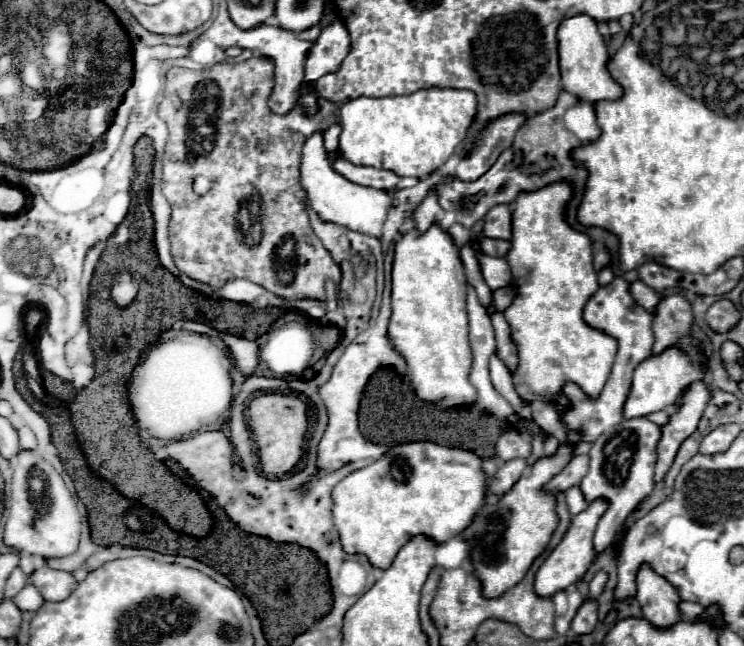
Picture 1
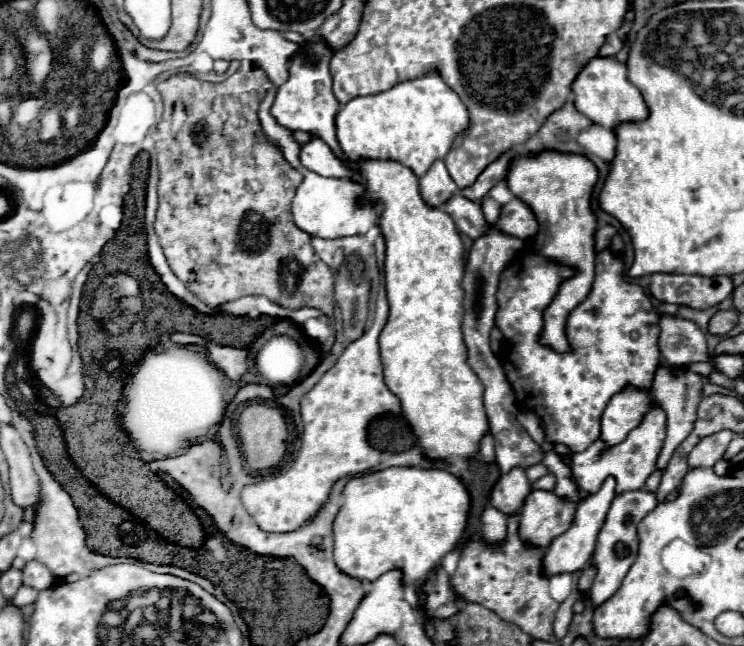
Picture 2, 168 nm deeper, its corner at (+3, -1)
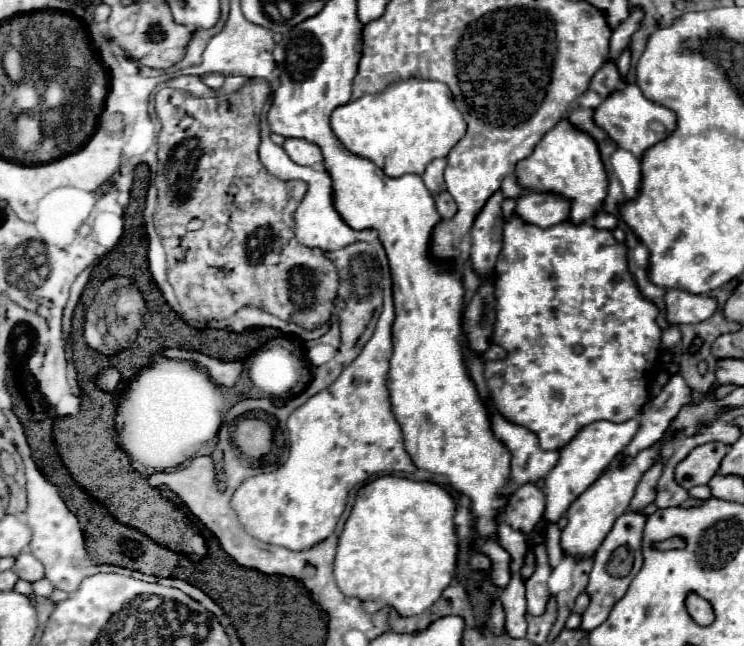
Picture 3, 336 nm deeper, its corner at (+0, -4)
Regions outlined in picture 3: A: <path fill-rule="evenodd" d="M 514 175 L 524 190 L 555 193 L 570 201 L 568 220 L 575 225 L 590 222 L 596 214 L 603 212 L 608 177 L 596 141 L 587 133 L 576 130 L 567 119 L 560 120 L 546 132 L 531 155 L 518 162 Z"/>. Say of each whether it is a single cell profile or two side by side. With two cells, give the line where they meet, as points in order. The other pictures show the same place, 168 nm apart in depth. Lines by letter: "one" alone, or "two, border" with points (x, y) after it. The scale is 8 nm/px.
A: one

